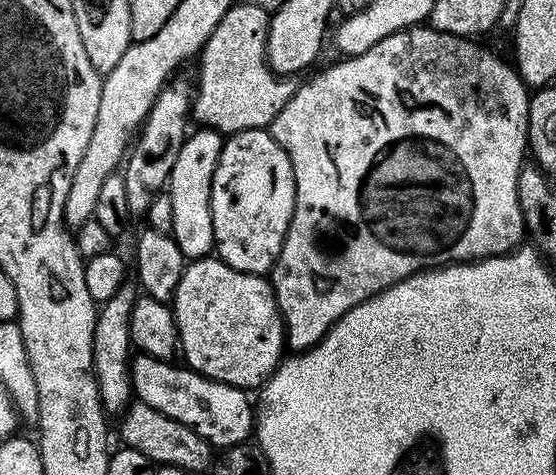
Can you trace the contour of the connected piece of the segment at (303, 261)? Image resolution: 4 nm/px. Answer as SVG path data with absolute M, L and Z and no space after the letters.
M429 26L405 28L376 42L376 46L364 54L347 56L339 61L339 64L316 73L307 84L299 83L284 110L276 114L268 129L292 162L296 186L292 222L286 231L284 246L268 273L282 315L282 325L286 327L286 343L294 350L314 347L326 337L337 320L344 318L348 310L391 288L396 282L407 280L417 272L455 262L477 262L489 260L491 256L504 256L515 251L527 235L524 218L520 214L520 198L516 198L516 178L520 178L520 170L528 156L526 135L532 92L518 77L518 69L513 63L501 60L477 39L444 34Z

